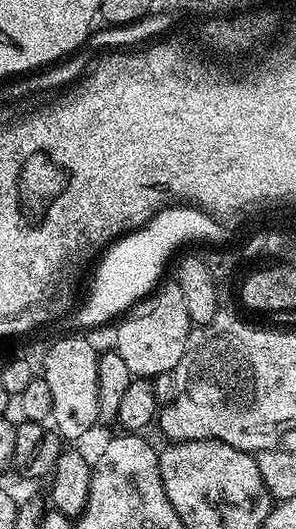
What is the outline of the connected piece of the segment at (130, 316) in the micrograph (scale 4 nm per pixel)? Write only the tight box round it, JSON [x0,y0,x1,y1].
[115,280,191,378]

